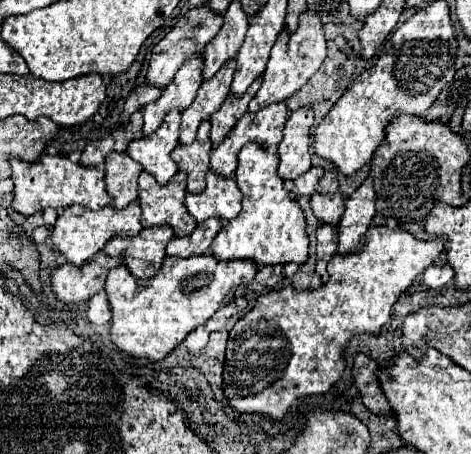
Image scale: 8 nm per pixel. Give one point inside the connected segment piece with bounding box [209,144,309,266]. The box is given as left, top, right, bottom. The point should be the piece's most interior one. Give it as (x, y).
(270, 229)

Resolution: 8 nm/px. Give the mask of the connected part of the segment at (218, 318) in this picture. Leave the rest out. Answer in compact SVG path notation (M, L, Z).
M229 304L229 306L225 306L225 308L221 308L221 310L217 310L215 314L213 314L213 318L205 324L205 328L209 330L209 332L215 332L215 330L221 330L223 326L225 326L225 322L227 322L227 318L231 316L235 312L235 304Z

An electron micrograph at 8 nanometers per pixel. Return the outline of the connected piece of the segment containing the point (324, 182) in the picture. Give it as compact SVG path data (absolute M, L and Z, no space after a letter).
M325 170L323 178L319 180L319 192L323 192L323 194L335 194L337 188L339 188L337 172L335 170Z

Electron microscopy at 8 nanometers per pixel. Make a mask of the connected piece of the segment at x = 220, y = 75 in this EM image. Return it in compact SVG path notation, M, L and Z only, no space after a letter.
M229 60L227 64L223 64L223 68L211 80L205 80L201 84L195 102L183 112L181 134L179 134L181 146L191 144L197 136L199 124L207 118L211 118L211 114L215 114L215 110L219 110L219 104L225 102L231 80L233 80L233 72L235 72L235 60Z

